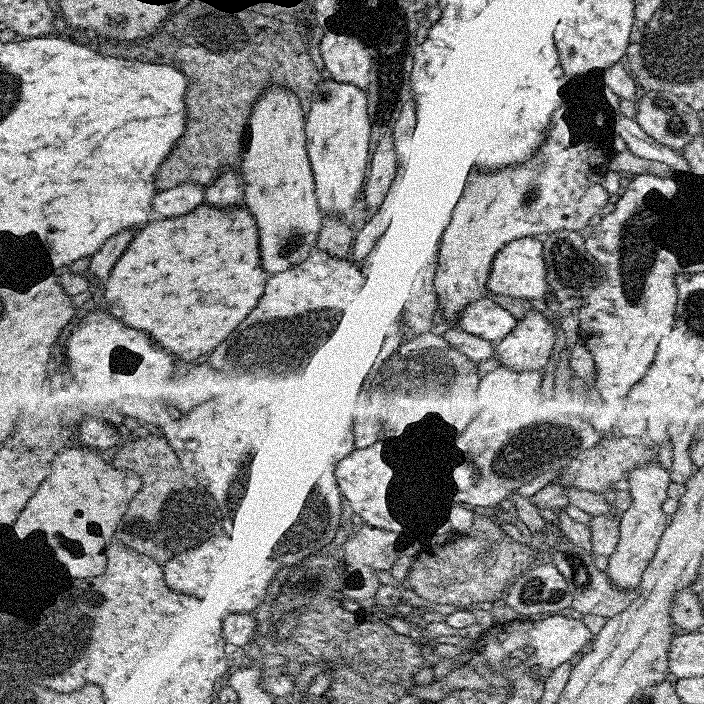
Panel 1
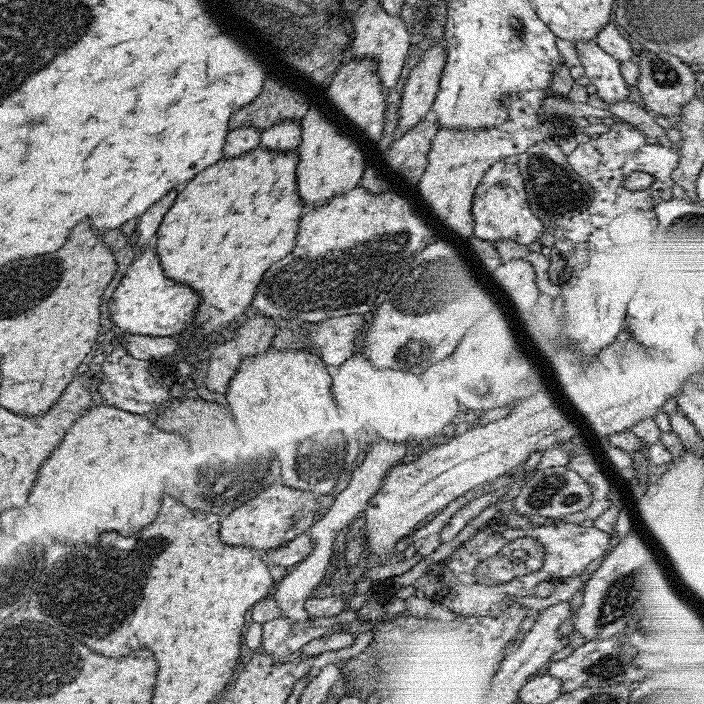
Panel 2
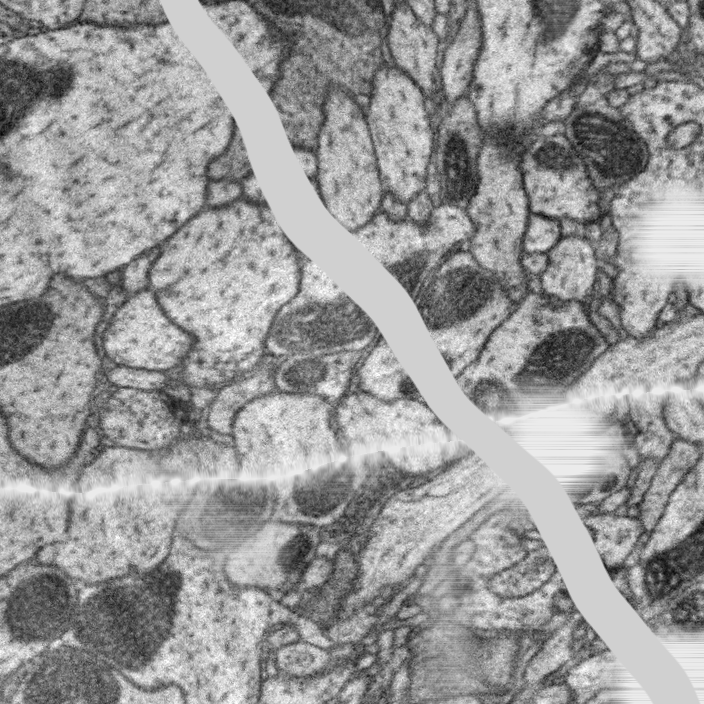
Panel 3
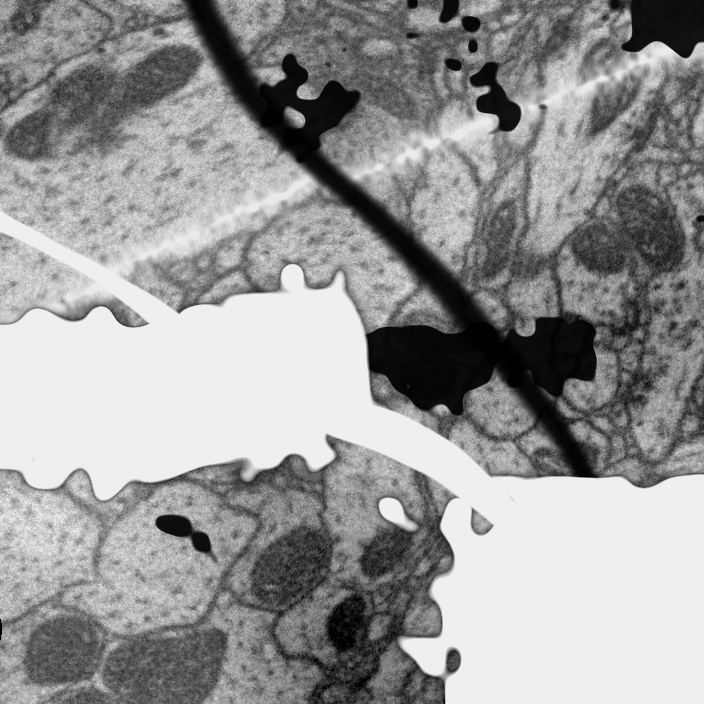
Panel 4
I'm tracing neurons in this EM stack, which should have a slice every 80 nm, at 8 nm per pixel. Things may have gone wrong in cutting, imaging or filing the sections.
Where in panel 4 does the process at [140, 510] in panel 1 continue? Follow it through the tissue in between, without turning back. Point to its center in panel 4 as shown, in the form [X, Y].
[289, 554]

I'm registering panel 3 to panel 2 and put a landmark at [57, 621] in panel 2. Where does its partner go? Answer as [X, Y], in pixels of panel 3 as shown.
[92, 645]

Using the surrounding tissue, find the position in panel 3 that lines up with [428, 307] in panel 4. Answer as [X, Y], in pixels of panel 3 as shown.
[307, 307]

